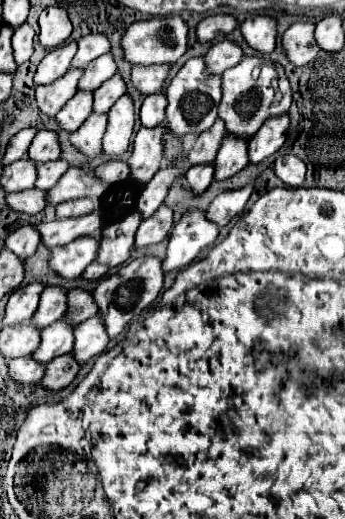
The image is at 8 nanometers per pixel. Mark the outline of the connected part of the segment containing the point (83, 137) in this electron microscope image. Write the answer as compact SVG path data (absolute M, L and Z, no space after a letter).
M92 113L84 121L84 125L74 135L70 135L70 143L88 159L98 157L102 153L102 135L106 131L106 123L108 123L106 115Z

